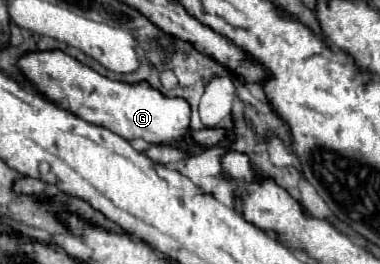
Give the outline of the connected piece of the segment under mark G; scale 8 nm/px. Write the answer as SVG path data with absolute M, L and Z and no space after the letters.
M53 49L53 51L31 51L19 57L17 67L23 77L51 103L57 103L61 109L93 123L101 125L127 141L143 139L155 145L179 145L189 149L195 145L189 129L191 107L183 97L167 97L147 81L139 83L121 83L111 81L91 67L83 65L75 57Z

